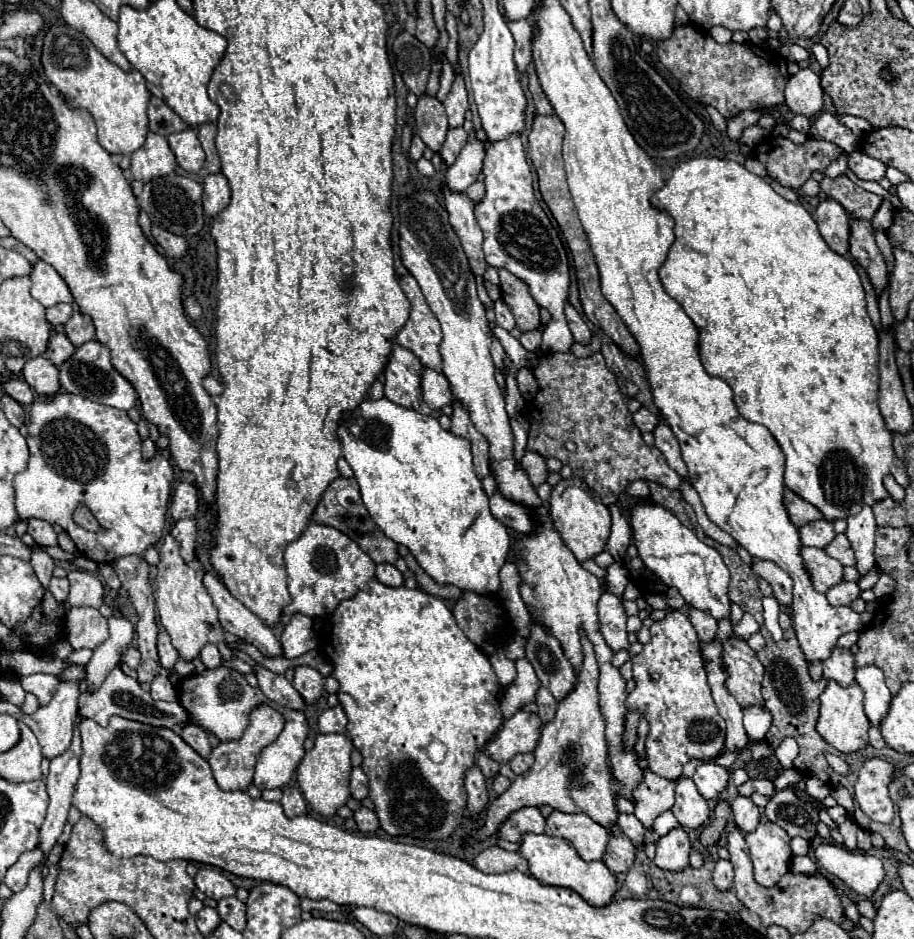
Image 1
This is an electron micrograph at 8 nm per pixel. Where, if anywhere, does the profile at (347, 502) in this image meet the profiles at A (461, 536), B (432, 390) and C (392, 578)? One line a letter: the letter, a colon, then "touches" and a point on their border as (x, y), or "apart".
A: touches (372, 518)
B: apart
C: touches (386, 562)

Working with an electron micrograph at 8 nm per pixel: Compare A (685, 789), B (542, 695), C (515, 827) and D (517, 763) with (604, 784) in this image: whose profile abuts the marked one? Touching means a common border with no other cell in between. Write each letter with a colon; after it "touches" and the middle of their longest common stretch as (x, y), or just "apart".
A: apart
B: touches (554, 713)
C: touches (515, 811)
D: touches (530, 766)

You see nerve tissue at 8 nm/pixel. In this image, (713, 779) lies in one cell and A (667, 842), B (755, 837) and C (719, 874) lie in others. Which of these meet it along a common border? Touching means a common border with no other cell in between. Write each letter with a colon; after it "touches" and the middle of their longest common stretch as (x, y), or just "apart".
A: apart
B: apart
C: apart

